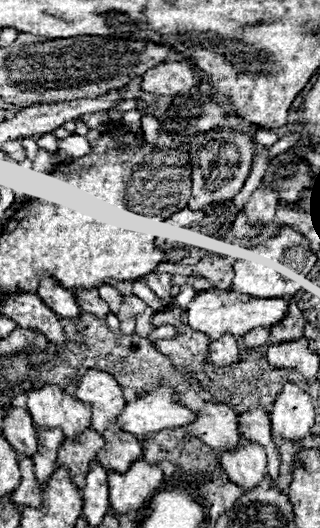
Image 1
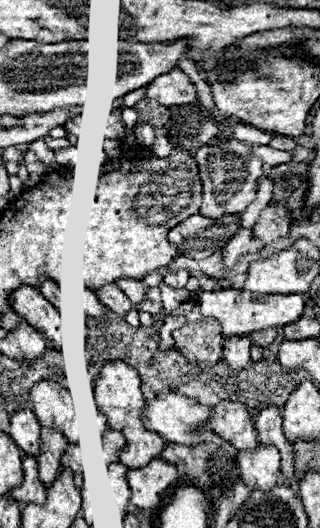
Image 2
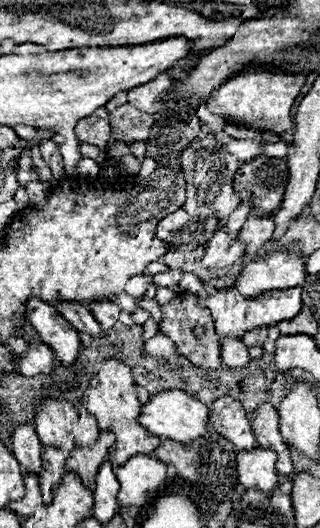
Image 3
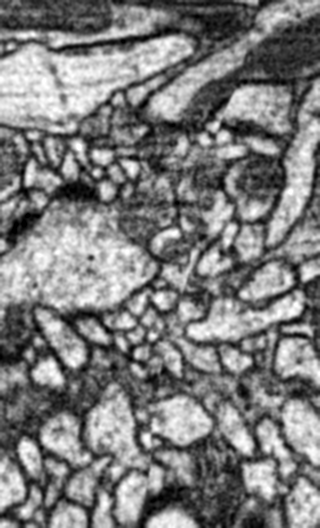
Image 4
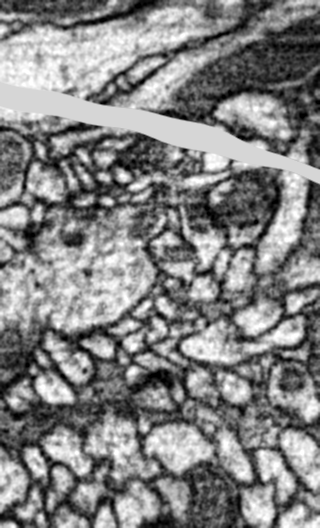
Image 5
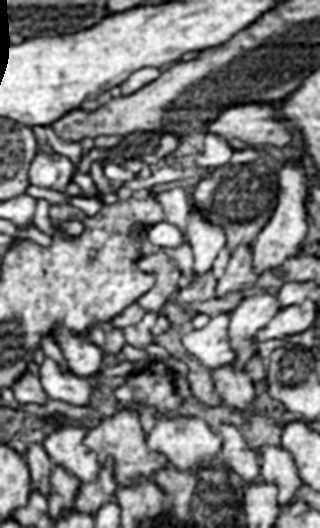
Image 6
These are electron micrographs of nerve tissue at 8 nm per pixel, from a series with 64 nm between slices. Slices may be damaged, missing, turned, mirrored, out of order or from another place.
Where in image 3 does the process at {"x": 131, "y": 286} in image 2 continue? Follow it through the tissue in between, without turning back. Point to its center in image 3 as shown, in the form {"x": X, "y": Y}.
{"x": 137, "y": 287}

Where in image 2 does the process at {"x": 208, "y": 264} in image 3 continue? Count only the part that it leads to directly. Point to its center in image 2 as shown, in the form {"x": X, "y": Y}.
{"x": 244, "y": 244}

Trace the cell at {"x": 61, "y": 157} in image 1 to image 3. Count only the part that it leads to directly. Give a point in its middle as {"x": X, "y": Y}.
{"x": 86, "y": 166}

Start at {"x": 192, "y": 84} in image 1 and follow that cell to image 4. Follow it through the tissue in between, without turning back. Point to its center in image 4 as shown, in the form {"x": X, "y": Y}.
{"x": 136, "y": 96}

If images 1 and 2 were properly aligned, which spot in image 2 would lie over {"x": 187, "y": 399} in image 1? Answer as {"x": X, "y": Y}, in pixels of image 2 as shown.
{"x": 198, "y": 390}

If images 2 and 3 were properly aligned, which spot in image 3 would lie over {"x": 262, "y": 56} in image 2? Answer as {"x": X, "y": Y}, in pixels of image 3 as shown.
{"x": 247, "y": 49}

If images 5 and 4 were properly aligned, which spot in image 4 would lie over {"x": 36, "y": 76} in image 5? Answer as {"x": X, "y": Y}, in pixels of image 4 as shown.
{"x": 32, "y": 95}

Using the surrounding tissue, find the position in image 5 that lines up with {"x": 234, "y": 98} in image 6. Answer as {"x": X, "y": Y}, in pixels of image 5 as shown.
{"x": 236, "y": 90}

